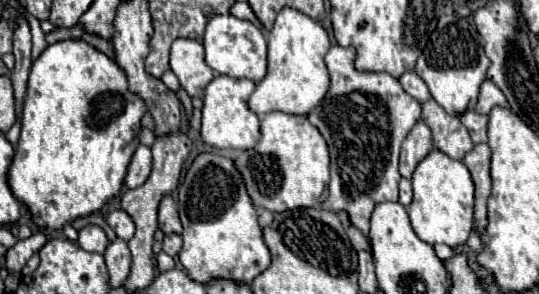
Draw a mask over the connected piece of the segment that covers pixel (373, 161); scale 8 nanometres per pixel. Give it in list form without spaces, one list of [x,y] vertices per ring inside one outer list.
[[[335,44],[325,64],[331,76],[327,96],[309,112],[309,120],[321,130],[331,154],[331,184],[325,210],[345,210],[353,226],[369,232],[369,218],[377,202],[397,200],[397,182],[401,180],[397,160],[399,146],[421,116],[421,104],[409,96],[397,78],[387,72],[359,72],[353,66],[355,48]]]

